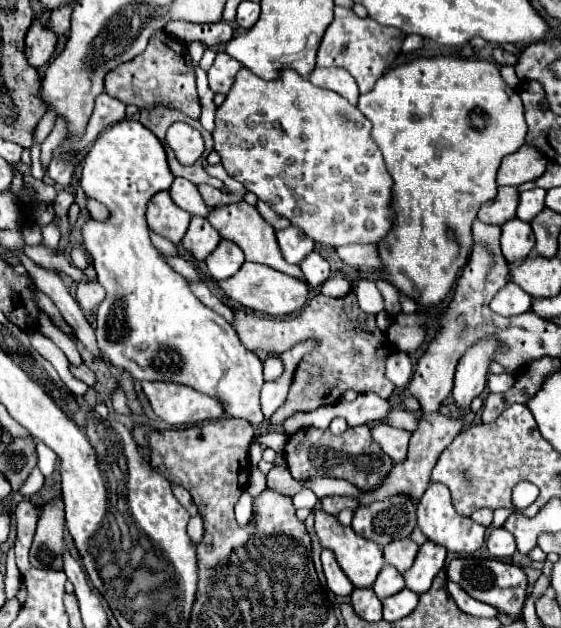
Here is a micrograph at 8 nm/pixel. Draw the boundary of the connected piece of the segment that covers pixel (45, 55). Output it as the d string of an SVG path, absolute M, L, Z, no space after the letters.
M33 22L33 26L29 28L29 32L25 36L27 62L33 68L41 68L43 64L47 64L55 52L55 42L57 42L57 36L53 32L49 32L49 30L45 30L45 26Z

